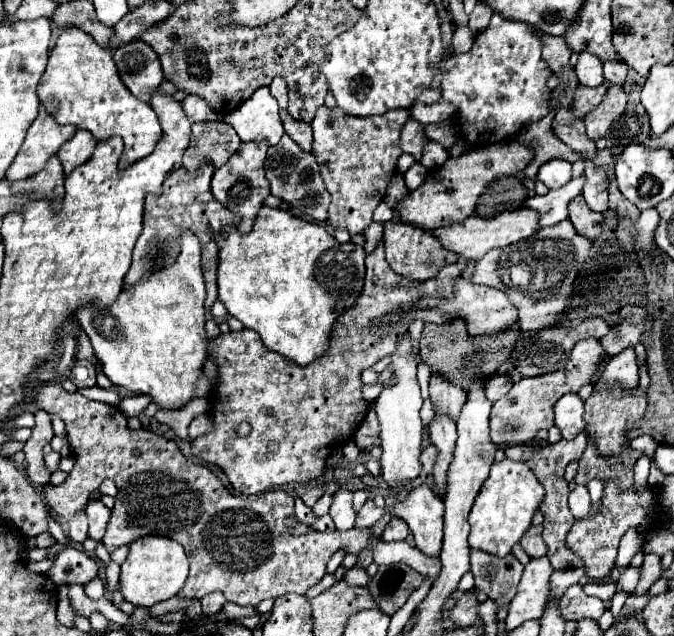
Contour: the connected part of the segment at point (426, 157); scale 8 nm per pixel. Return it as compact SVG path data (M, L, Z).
M428 139L428 143L424 145L424 153L422 153L420 165L424 165L426 169L436 169L436 167L440 167L446 159L448 159L448 151L446 151L440 143Z

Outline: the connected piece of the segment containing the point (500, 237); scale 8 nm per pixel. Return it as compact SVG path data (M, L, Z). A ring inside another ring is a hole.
M522 207L522 209L514 209L514 211L506 211L502 215L496 215L494 219L480 219L476 215L468 217L466 221L458 223L458 225L450 225L446 229L440 229L440 231L434 231L434 235L440 239L440 243L454 251L456 255L464 257L464 259L472 259L472 261L478 261L482 259L490 249L494 247L506 247L506 245L512 245L512 243L518 243L522 239L528 239L532 237L536 231L540 229L538 225L538 211L534 209L528 209L528 207Z

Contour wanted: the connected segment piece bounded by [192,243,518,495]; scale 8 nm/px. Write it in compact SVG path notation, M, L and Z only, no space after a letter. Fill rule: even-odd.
M380 243L380 245L376 247L376 251L366 257L366 277L364 277L364 289L362 289L360 297L356 299L356 303L354 303L348 311L342 311L342 313L338 315L338 319L336 319L336 323L334 323L334 327L332 327L332 333L330 333L330 347L328 347L330 351L326 351L322 357L318 357L316 361L312 361L308 367L294 365L294 361L290 361L290 359L278 355L276 351L266 349L264 343L262 343L262 339L260 339L260 335L258 335L256 331L250 331L250 329L244 329L244 331L230 331L230 333L222 333L222 335L218 335L218 337L210 339L206 351L208 351L208 357L216 363L216 371L218 371L216 385L212 387L212 393L210 393L210 397L208 397L208 403L210 403L208 415L210 415L210 419L212 419L212 429L192 441L192 455L198 457L200 461L218 465L218 467L226 473L226 477L230 479L230 483L232 483L232 487L236 489L236 493L242 493L242 495L264 493L264 491L270 491L270 487L282 487L282 485L294 483L294 481L296 481L296 483L308 483L308 481L316 479L318 475L322 475L322 471L324 471L324 459L326 459L328 455L332 455L334 451L340 451L342 445L356 433L356 429L360 427L360 423L362 423L364 417L366 417L368 403L362 399L362 393L360 393L360 387L362 387L360 373L362 373L364 369L370 369L376 361L380 361L380 359L382 359L384 355L388 355L390 351L394 351L394 339L396 339L398 331L406 331L406 329L408 329L408 323L412 321L412 317L410 317L408 313L414 311L414 301L424 299L424 303L418 303L418 309L428 309L428 307L432 307L432 311L436 311L436 313L452 313L452 311L454 311L454 313L460 313L460 319L464 319L464 323L466 323L470 335L498 335L500 331L506 331L506 329L510 329L510 327L516 323L518 311L516 311L516 307L508 301L506 293L500 291L500 289L476 285L476 283L466 281L464 277L458 277L458 275L462 273L462 269L464 269L464 259L460 259L458 263L454 263L454 265L450 265L450 267L444 267L444 269L438 273L438 277L434 277L434 279L428 279L428 281L422 281L422 283L420 283L420 281L408 281L408 279L398 277L398 275L390 269L390 265L388 265L386 259L384 259L384 247L382 247L382 243ZM454 277L458 277L458 279L454 279ZM450 279L454 279L454 297L452 297L452 299L442 299L442 295L450 295ZM438 299L442 299L442 301L434 307L434 303L436 303ZM242 421L250 423L250 427L252 427L252 431L250 431L246 437L240 437L240 435L236 433L236 427L238 427Z

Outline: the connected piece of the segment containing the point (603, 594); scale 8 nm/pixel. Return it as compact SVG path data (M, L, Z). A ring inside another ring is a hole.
M608 581L608 583L600 583L598 587L584 587L584 593L586 595L594 595L594 597L600 597L602 601L608 601L612 599L616 591L616 583L614 581Z

